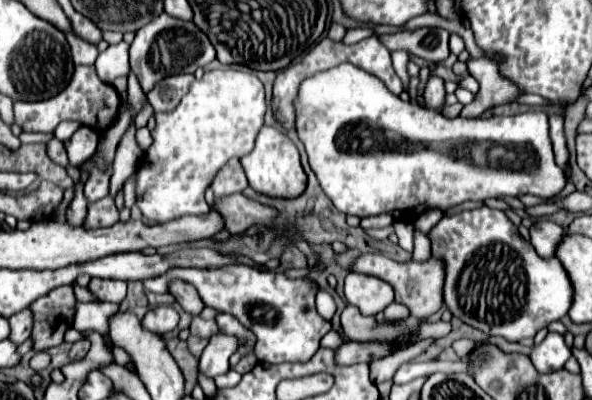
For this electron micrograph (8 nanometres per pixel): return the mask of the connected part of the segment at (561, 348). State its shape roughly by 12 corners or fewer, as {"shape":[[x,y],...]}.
{"shape":[[549,333],[531,351],[539,373],[563,369],[571,357],[563,335]]}

